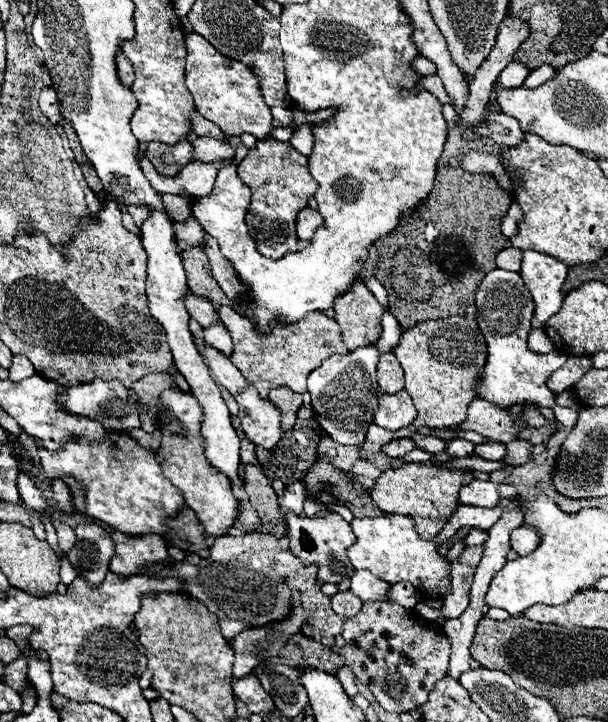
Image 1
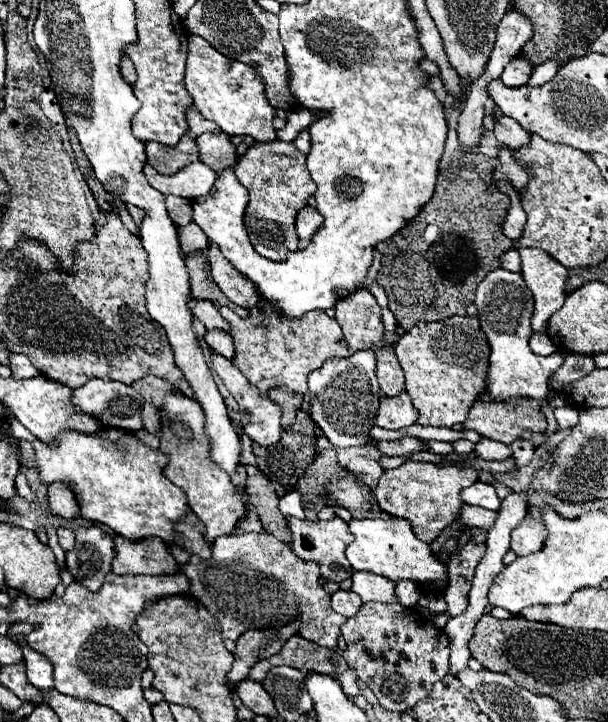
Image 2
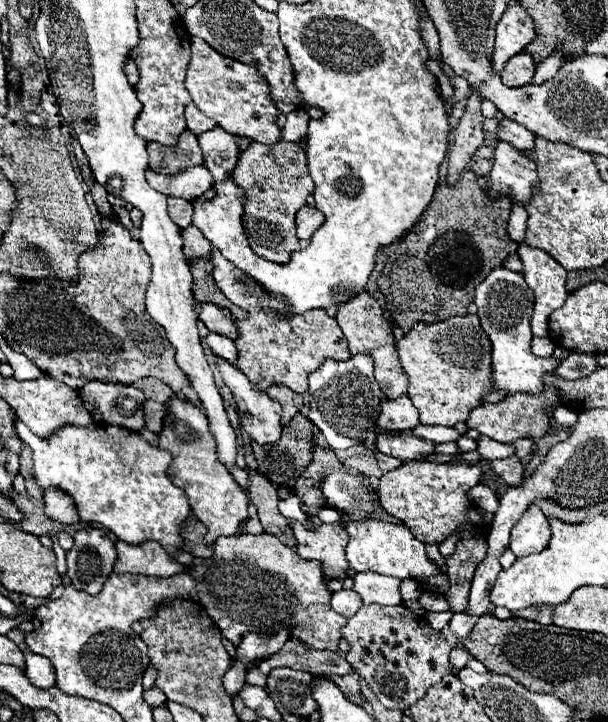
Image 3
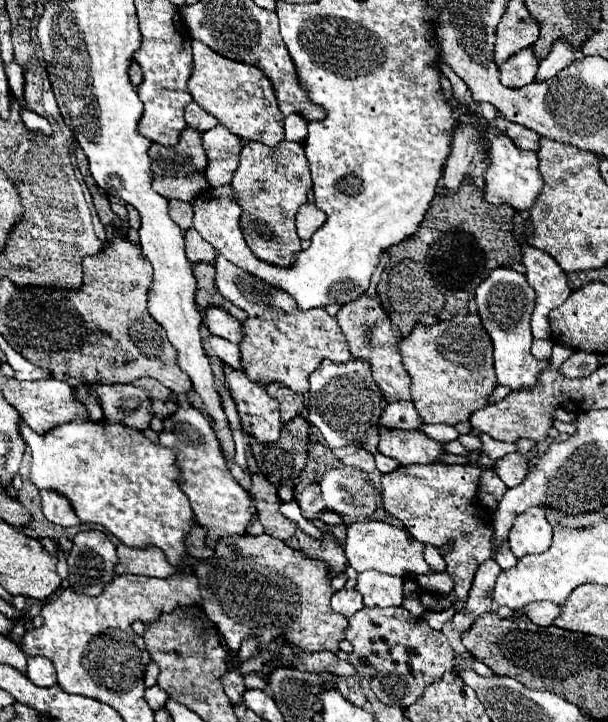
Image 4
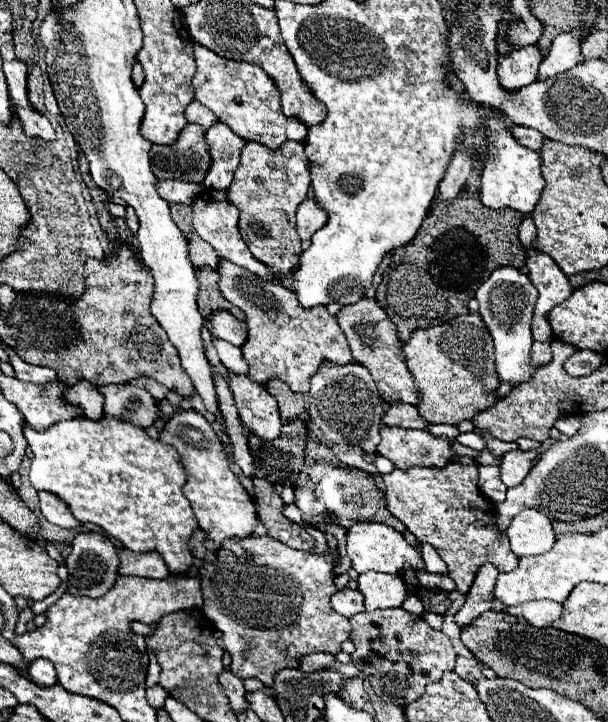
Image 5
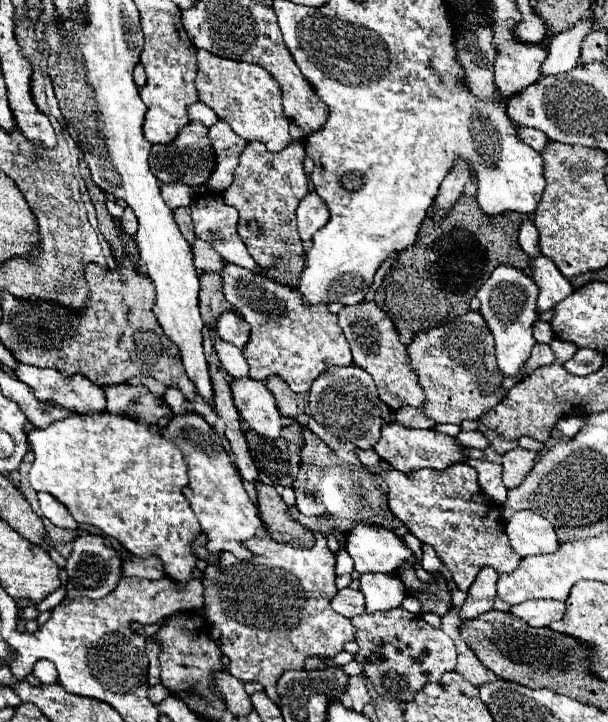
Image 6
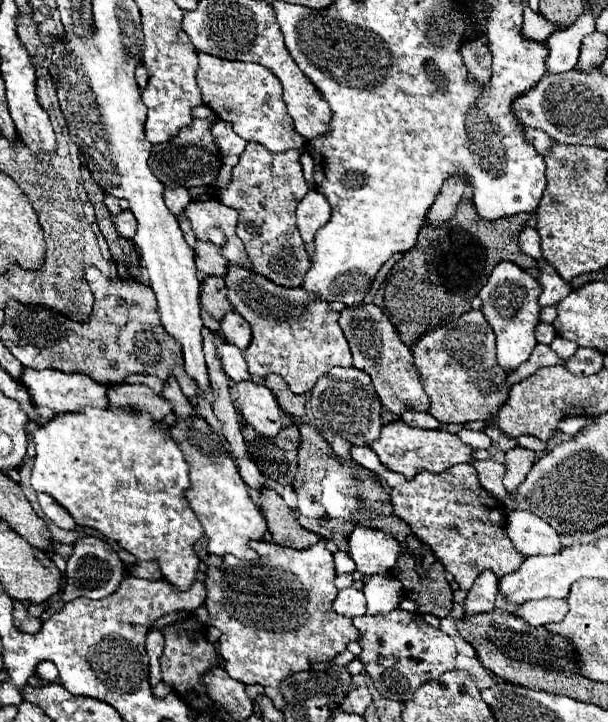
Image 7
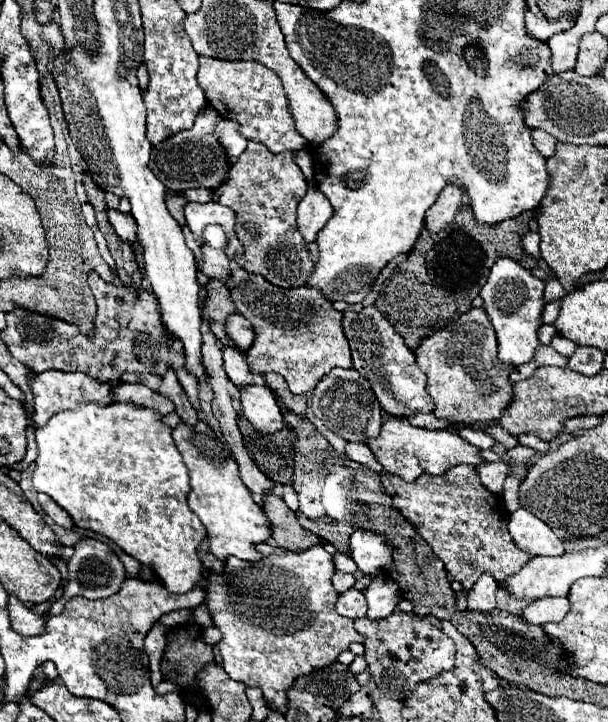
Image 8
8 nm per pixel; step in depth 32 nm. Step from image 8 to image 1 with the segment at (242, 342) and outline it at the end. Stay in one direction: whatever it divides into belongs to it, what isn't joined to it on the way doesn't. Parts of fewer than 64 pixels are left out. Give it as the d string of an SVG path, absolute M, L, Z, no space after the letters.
M188 292L188 294L184 296L184 304L186 304L188 314L190 314L194 320L198 320L198 324L200 324L202 328L210 326L210 324L216 320L216 310L214 310L214 306L210 304L210 300L204 300L202 296L196 296L196 294Z

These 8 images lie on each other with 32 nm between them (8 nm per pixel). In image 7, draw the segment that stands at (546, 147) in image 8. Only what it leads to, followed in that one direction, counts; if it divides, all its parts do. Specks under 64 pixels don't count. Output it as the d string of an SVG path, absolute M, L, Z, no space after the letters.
M524 128L524 134L528 136L528 142L544 156L544 154L548 154L548 150L550 150L550 146L552 146L552 138L546 134L546 132L542 132L542 130L532 130L532 128Z

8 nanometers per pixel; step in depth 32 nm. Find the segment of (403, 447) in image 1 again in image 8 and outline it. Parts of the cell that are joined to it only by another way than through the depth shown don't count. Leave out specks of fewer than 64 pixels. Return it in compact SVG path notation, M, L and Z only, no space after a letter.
M390 418L382 424L380 436L368 442L370 450L378 458L378 462L396 476L402 476L406 482L414 482L420 474L444 474L448 468L458 464L482 464L478 456L478 448L464 442L456 432L448 430L424 430L410 426L404 418Z

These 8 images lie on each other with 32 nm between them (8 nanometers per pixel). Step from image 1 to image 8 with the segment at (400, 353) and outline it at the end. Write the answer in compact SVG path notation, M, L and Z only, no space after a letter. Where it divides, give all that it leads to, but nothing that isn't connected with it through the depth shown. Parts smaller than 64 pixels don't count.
M472 308L470 312L462 314L458 320L448 324L448 328L438 330L432 336L426 336L418 348L414 350L418 368L426 374L426 392L434 400L432 414L436 418L456 422L456 424L472 424L472 422L496 422L502 410L512 400L512 384L508 380L512 368L504 366L496 358L496 334L484 308Z

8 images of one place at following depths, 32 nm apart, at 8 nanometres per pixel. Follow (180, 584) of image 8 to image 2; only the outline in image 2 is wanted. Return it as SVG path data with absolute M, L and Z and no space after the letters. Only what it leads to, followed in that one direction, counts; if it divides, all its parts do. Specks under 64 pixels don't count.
M2 416L4 428L10 428L14 438L24 438L34 444L36 468L46 484L56 480L64 482L80 502L80 514L86 520L94 520L110 526L114 532L140 540L144 536L158 536L166 544L172 542L172 524L180 520L186 510L186 494L180 492L164 474L166 456L158 450L142 444L132 432L104 428L96 436L84 436L82 432L64 432L54 448L48 448L42 440L32 436L16 418Z

